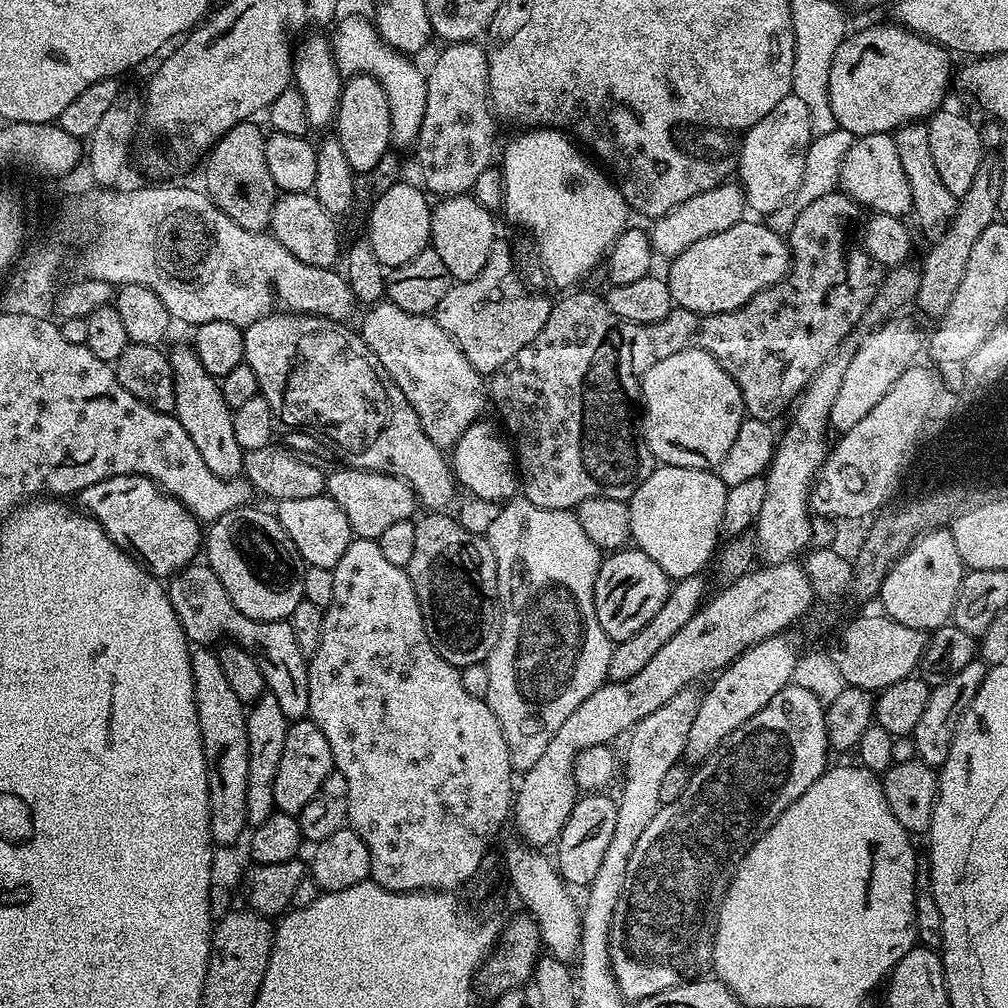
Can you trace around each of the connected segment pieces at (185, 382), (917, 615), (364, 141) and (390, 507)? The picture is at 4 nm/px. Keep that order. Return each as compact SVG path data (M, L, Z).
M184 346L181 352L172 352L172 373L174 374L174 394L176 395L176 421L190 434L190 442L202 454L202 462L227 480L235 480L244 470L244 448L238 446L232 421L233 409L229 408L223 397L223 390L217 377L210 375L206 366L198 362L198 354L191 347Z
M934 528L931 532L925 532L914 542L914 546L910 546L900 555L898 562L894 562L894 566L886 574L878 597L878 603L884 607L881 608L883 615L902 622L902 626L921 630L941 628L952 619L954 598L958 594L958 586L962 582L965 571L962 558L958 554L958 546L954 546L952 534L948 528Z
M361 74L343 81L340 105L336 108L334 134L342 142L346 159L357 174L374 170L374 166L389 155L388 144L393 143L390 102L386 102L386 90L382 90L375 76Z
M340 466L337 469L337 472L327 473L326 494L338 502L338 506L342 506L342 514L346 514L346 522L350 522L353 537L379 541L381 534L390 526L411 520L417 515L416 495L405 480L381 472L367 472L361 468Z

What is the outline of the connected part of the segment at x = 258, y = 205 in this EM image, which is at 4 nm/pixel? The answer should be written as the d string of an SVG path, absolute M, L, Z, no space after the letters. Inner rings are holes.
M256 122L235 124L217 144L212 145L206 156L208 165L204 168L205 186L203 187L206 189L207 196L216 203L216 209L229 216L234 222L238 222L242 230L251 232L265 231L271 225L272 207L276 205L278 199L276 183L274 178L270 178L270 169L266 167L265 139L265 129L260 129Z

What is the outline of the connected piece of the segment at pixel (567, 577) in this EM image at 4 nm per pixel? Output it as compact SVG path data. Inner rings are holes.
M513 498L501 507L498 518L494 518L494 526L490 526L486 539L488 545L494 550L500 612L504 616L498 642L486 661L490 670L490 690L486 699L490 710L496 715L504 731L513 769L523 774L530 770L530 766L534 766L534 762L538 762L538 758L542 758L542 753L546 751L546 746L550 746L550 738L554 738L558 726L562 726L562 722L566 722L566 718L570 718L570 714L574 714L574 710L578 710L578 706L582 706L582 702L586 702L586 698L590 698L590 694L594 694L594 690L601 688L608 680L608 667L614 641L606 634L606 630L602 630L598 622L598 614L594 610L594 582L598 578L602 552L594 546L594 542L590 542L590 538L586 538L586 530L578 526L575 511L546 510L542 506L534 506L529 500L523 498Z

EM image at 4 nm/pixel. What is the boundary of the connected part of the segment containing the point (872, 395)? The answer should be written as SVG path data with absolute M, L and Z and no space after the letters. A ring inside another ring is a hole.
M892 316L883 321L872 330L872 333L863 338L854 354L849 355L842 376L841 389L838 390L838 397L834 398L828 415L833 433L843 434L850 430L850 426L862 422L862 418L866 418L866 414L918 358L916 356L919 350L921 352L924 340L923 338L921 340L916 331L910 330L907 322L900 318L902 317Z

